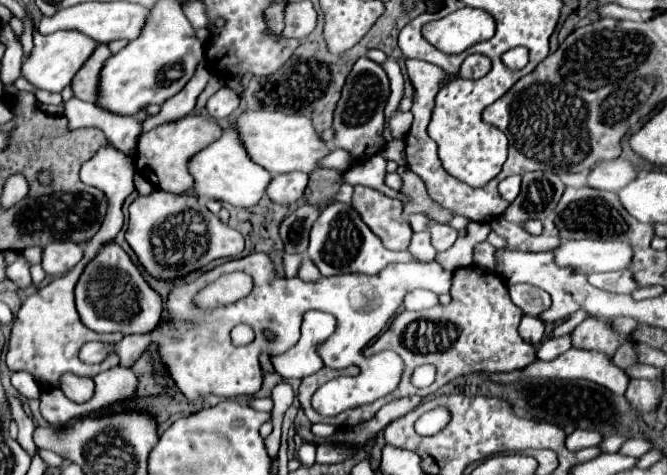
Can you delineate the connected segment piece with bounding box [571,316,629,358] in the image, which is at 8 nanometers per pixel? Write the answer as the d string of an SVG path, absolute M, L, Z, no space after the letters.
M585 318L573 332L571 342L573 348L583 348L583 350L595 350L601 354L607 354L609 358L615 354L615 350L627 342L629 336L619 336L615 334L615 330L599 318Z

